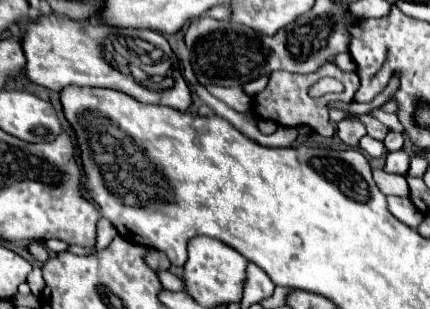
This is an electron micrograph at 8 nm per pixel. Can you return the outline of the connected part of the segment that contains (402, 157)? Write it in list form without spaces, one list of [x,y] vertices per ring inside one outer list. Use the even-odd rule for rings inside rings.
[[[406,151],[388,153],[384,171],[388,171],[388,173],[398,173],[398,175],[406,175],[408,167],[410,167],[410,155],[408,155]]]

